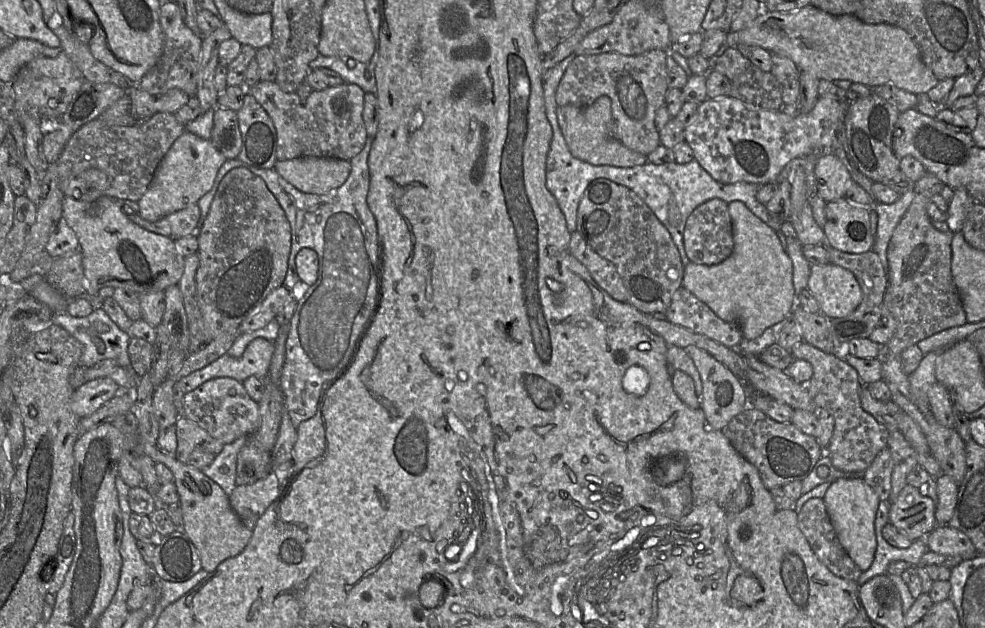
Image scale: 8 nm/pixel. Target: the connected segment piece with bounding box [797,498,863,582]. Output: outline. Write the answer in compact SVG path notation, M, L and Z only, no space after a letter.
M823 499L807 500L797 514L797 523L822 564L838 577L858 581L863 571L839 542Z

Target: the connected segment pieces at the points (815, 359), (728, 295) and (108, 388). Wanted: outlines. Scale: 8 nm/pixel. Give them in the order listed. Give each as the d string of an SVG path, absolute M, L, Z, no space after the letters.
M803 341L792 348L791 354L812 365L813 375L807 383L810 398L816 409L826 409L834 417L833 434L825 450L833 466L844 472L864 473L876 456L888 447L889 431L862 408L860 389L864 384L857 371L844 359Z
M741 201L728 203L732 221L732 254L716 265L688 263L682 287L708 305L722 320L736 324L746 340L753 340L789 316L796 306L793 265L776 231Z
M110 377L85 382L71 398L71 409L80 418L93 414L119 392L119 385Z

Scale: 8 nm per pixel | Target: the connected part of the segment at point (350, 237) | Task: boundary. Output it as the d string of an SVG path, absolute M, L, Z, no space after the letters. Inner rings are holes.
M367 138L362 151L349 160L351 171L345 183L327 194L301 192L274 168L261 169L234 158L223 162L213 186L197 202L200 217L191 234L196 237L225 174L233 168L245 167L266 183L289 221L291 251L283 285L292 291L298 304L289 322L280 389L295 429L316 414L323 385L334 382L347 369L379 303L377 224L366 201L370 182L368 156L374 138ZM302 248L310 248L318 256L318 277L311 286L300 281L295 267L296 255Z

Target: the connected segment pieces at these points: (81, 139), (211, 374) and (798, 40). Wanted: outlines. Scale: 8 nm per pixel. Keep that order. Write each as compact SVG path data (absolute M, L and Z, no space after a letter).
M155 112L148 120L144 121L143 123L135 124L131 126L112 125L106 123L100 118L96 118L82 125L79 129L77 129L72 134L64 150L62 151L60 157L55 161L55 163L53 163L50 166L48 173L49 175L54 175L54 177L56 177L58 187L64 196L71 196L77 200L85 201L87 203L92 203L102 196L109 196L109 197L124 199L124 200L131 199L137 202L142 197L144 192L147 190L148 186L150 185L160 161L167 153L167 151L170 149L174 141L184 131L185 131L185 126L182 125L180 122L178 122L174 113L168 113L168 112Z
M256 338L249 343L241 357L234 358L227 353L223 354L202 369L180 378L176 386L187 393L202 383L219 377L230 377L239 382L250 376L265 379L269 377L274 350L275 343L264 338Z
M811 4L791 11L763 11L746 28L741 31L729 32L726 42L729 46L758 46L790 58L800 71L813 74L818 80L849 80L867 87L893 85L915 95L927 93L935 87L939 80L923 63L920 52L911 36L902 28L890 24L866 24L853 15L830 15Z

